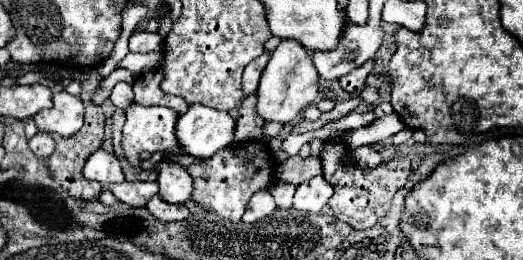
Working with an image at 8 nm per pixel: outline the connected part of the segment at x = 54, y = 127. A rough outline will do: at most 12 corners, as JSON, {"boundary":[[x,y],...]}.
{"boundary":[[65,89],[53,95],[53,107],[39,111],[39,131],[75,135],[85,105]]}

